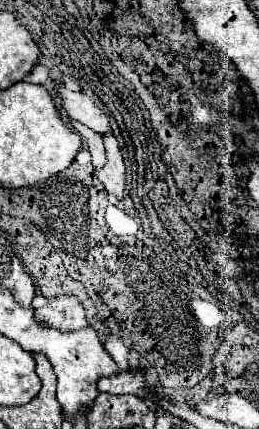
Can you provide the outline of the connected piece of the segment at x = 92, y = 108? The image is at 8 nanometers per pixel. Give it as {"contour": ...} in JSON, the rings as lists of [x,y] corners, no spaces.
{"contour":[[[58,85],[56,91],[58,91],[58,97],[62,99],[62,107],[70,119],[76,119],[102,135],[110,133],[108,117],[102,113],[102,109],[88,95],[84,95],[82,91],[74,93],[74,91],[66,89],[64,85]]]}

